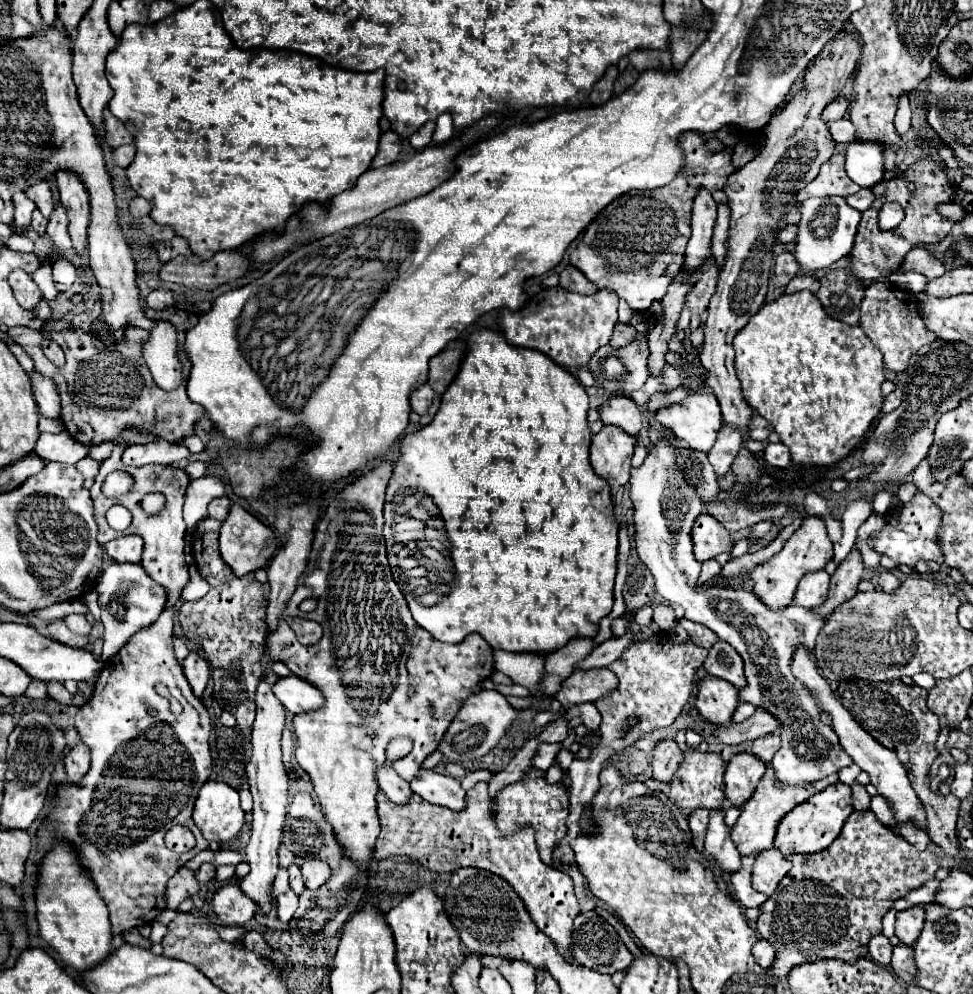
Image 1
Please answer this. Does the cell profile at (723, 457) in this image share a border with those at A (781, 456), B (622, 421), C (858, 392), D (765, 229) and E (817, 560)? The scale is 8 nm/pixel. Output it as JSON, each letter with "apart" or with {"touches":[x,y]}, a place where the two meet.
{"A":"apart","B":"apart","C":"apart","D":{"touches":[740,443]},"E":"apart"}

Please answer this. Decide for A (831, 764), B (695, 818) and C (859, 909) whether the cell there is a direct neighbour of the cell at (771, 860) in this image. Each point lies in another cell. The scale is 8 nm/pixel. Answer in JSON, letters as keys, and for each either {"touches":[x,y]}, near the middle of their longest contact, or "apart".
{"A":"apart","B":"apart","C":{"touches":[784,875]}}

